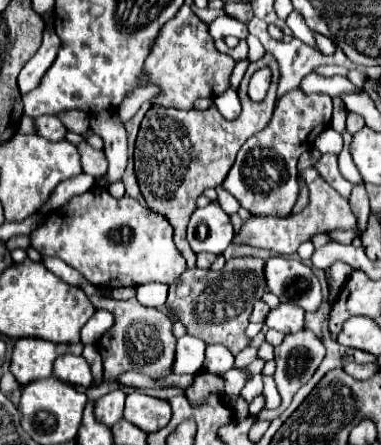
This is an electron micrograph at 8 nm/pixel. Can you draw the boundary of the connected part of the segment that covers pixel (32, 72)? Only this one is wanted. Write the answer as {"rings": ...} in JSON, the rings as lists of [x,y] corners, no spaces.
{"rings":[[[48,25],[44,31],[44,39],[42,39],[40,49],[22,67],[22,71],[18,75],[18,87],[20,87],[22,95],[30,93],[32,89],[36,89],[40,85],[44,73],[50,69],[50,65],[54,63],[54,59],[58,55],[58,47],[60,47],[60,39],[58,39],[56,31],[52,29],[52,25]]]}

